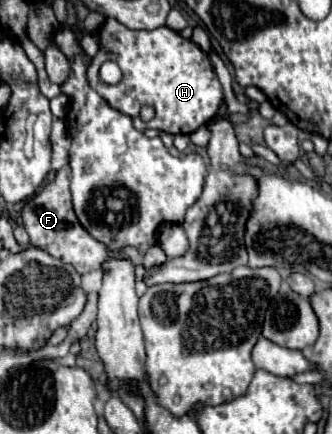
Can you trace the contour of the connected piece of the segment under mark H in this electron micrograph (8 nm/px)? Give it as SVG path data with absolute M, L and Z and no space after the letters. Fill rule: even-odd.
M105 19L105 27L101 27L99 37L103 49L93 57L87 71L89 85L111 107L131 115L139 131L159 129L171 135L191 135L215 117L223 101L223 89L207 53L203 53L193 41L183 39L169 27L159 27L153 31L131 31L115 19ZM109 57L115 59L123 71L123 79L117 85L107 85L99 79L99 67ZM147 105L155 109L155 117L151 121L141 121L139 109Z

